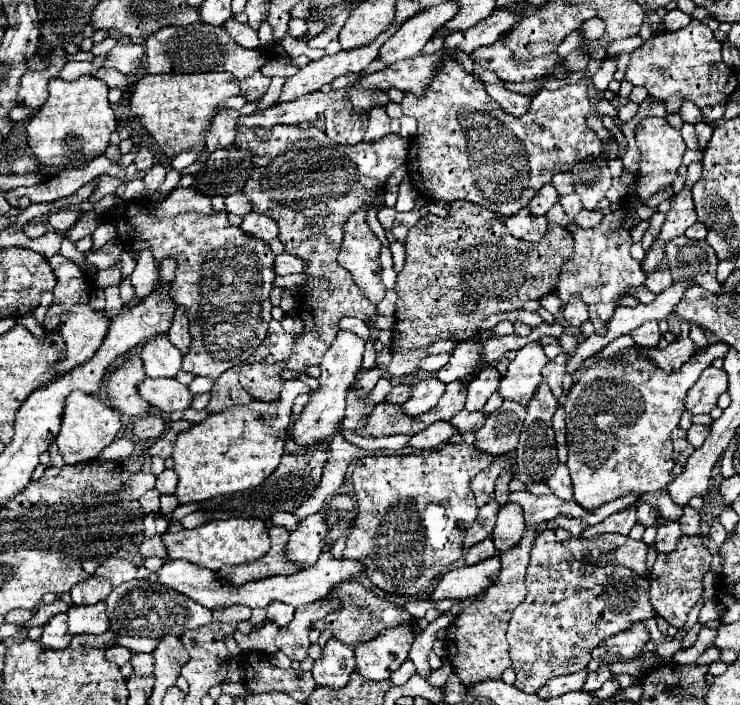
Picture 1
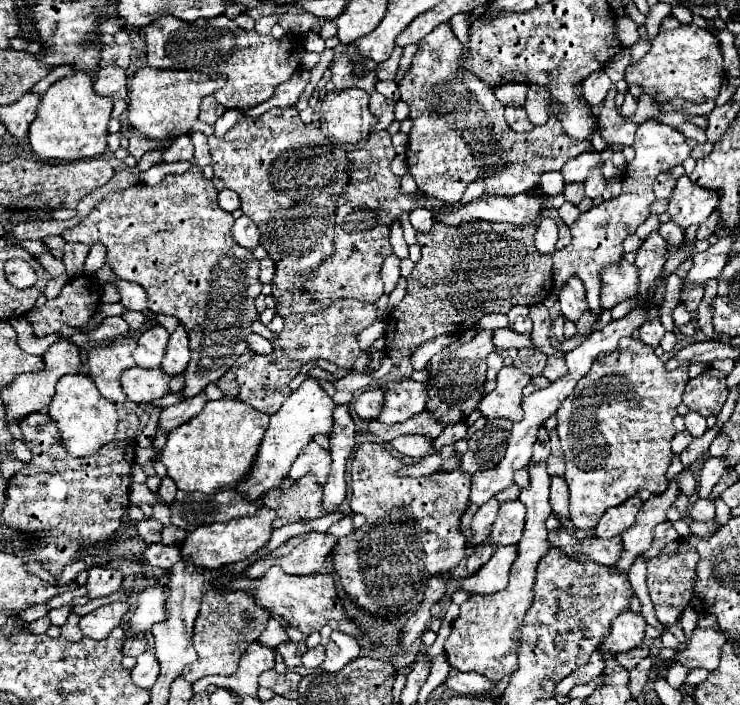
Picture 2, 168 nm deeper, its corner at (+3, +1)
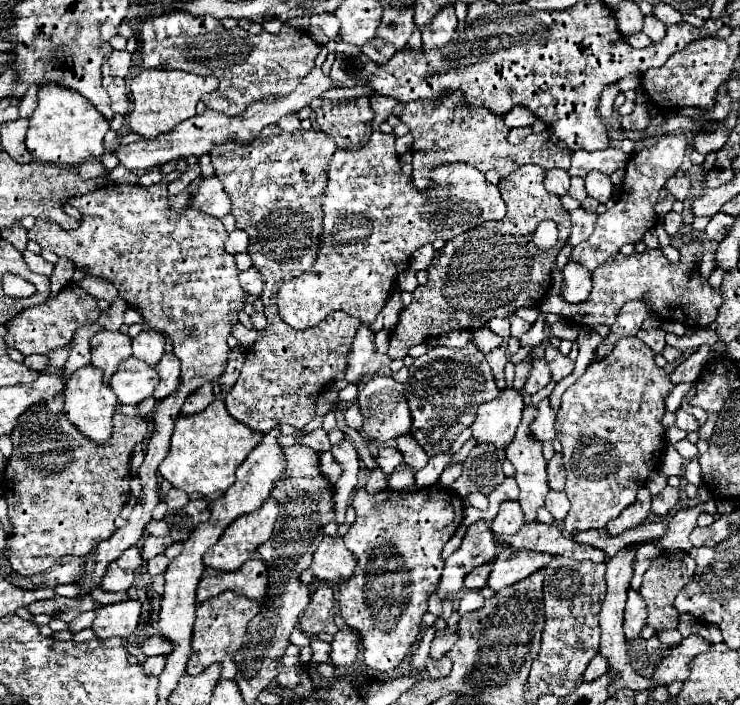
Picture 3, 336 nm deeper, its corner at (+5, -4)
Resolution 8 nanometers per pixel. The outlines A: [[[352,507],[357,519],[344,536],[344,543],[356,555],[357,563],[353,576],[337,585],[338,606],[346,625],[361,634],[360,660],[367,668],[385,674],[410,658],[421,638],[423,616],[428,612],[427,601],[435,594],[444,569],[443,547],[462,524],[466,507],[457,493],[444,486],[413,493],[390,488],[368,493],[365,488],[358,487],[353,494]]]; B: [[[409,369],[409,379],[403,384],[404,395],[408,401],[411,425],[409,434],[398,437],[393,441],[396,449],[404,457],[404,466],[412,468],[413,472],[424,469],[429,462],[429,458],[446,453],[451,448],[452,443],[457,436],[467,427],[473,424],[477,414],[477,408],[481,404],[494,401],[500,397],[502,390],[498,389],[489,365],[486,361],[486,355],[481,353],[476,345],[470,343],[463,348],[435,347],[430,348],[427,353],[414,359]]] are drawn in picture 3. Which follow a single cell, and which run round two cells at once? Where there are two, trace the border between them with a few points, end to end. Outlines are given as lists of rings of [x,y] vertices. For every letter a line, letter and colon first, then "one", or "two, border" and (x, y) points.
A: one
B: two, border (409, 433), (418, 445), (429, 457)

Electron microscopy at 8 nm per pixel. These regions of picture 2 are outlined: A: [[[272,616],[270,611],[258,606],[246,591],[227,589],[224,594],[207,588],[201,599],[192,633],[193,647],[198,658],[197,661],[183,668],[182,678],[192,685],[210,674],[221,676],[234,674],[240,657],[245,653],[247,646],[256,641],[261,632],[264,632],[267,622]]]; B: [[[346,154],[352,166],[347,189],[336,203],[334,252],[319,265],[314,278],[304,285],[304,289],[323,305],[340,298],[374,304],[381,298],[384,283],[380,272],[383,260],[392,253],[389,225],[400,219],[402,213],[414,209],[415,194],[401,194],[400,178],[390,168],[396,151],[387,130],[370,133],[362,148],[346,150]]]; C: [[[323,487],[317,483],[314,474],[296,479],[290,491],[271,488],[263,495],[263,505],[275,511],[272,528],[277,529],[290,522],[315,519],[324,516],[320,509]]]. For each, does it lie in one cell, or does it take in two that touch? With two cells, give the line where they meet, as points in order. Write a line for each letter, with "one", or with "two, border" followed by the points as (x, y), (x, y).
A: one
B: one
C: one

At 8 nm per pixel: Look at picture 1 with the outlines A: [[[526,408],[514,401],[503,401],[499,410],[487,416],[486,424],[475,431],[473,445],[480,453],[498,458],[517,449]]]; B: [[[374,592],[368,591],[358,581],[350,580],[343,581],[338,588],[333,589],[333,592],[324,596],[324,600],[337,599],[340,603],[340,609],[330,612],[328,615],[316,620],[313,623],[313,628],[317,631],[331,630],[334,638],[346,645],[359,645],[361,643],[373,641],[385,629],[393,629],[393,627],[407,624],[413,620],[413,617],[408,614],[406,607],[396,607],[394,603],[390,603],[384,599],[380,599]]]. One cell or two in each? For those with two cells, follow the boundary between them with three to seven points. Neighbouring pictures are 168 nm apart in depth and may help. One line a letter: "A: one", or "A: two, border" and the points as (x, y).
A: one
B: one

